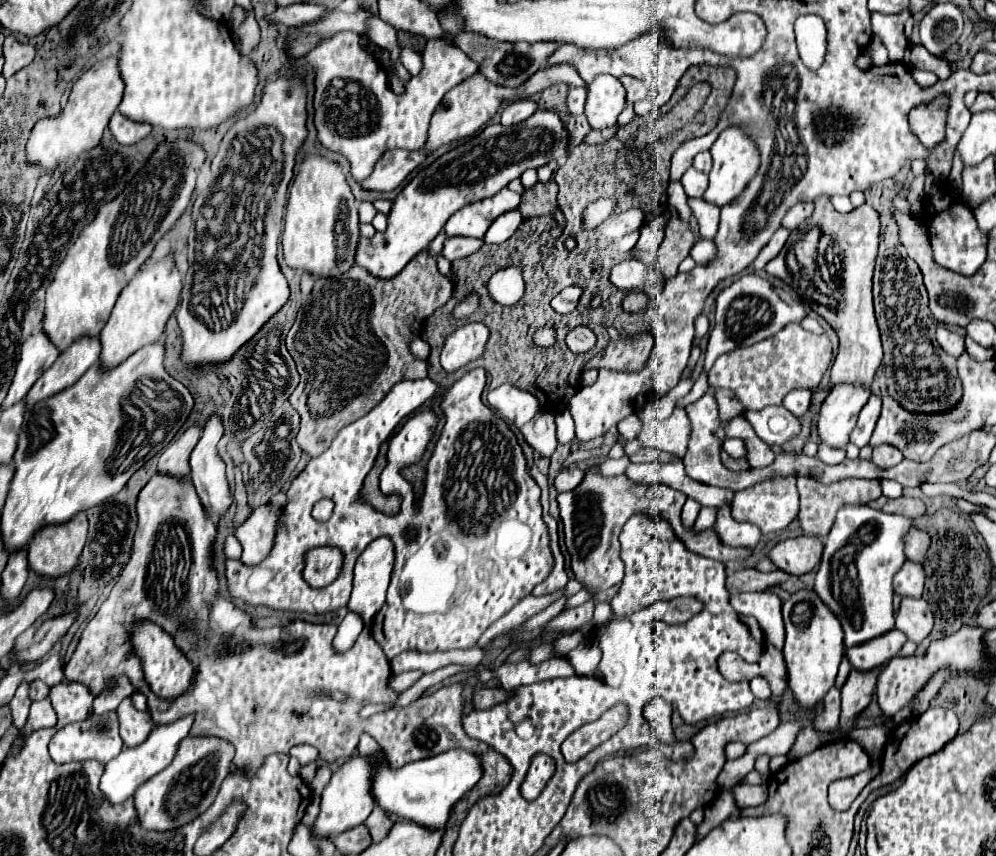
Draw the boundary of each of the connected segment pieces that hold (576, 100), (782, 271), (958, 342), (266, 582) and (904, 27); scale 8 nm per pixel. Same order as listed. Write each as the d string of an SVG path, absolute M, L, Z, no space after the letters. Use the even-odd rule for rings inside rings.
M587 86L581 88L571 88L567 96L567 106L571 114L583 114L585 112L585 100L587 100Z
M777 256L773 258L767 266L765 266L765 272L771 274L771 276L777 276L781 278L783 282L791 282L791 274L787 274L787 256Z
M939 326L937 328L937 342L943 346L943 350L947 350L947 354L951 354L955 358L965 350L963 338L957 332L947 330L945 326Z
M421 378L421 380L403 380L399 384L395 384L389 394L371 410L367 412L363 418L359 418L357 422L353 422L351 426L345 426L333 440L333 444L319 456L319 458L311 458L309 464L305 466L305 470L291 482L289 490L287 490L287 504L283 506L283 514L279 516L279 522L277 522L277 532L275 532L275 540L273 540L273 548L269 552L269 556L259 562L257 566L245 566L241 560L225 560L225 578L227 578L227 586L229 586L229 594L233 598L241 598L245 604L249 606L267 606L271 610L291 610L291 612L309 612L309 614L325 614L325 612L335 612L343 606L347 606L349 602L349 594L351 594L351 580L353 580L353 566L355 566L355 560L357 556L365 550L365 546L373 540L373 538L379 538L379 536L389 536L393 542L395 542L395 548L397 548L397 562L395 562L395 572L391 576L391 584L389 584L389 590L387 590L387 602L385 606L379 611L385 614L383 618L383 639L377 640L381 648L385 650L387 658L395 658L397 654L405 652L405 650L419 650L419 652L447 652L447 650L455 650L455 648L473 648L477 644L477 640L481 638L481 634L495 622L499 620L503 614L507 614L507 610L511 610L519 600L523 600L525 596L531 594L531 590L543 582L547 578L547 574L551 574L553 570L553 554L551 554L551 548L549 548L549 530L547 530L547 524L543 522L543 516L541 516L541 504L539 504L539 486L537 482L529 476L527 472L527 462L523 460L523 450L515 438L515 434L511 432L511 428L505 424L505 422L497 422L499 418L495 418L493 410L489 406L483 404L483 400L449 400L449 398L443 398L441 402L441 408L445 412L445 428L437 440L437 448L427 464L427 478L425 478L425 494L423 494L423 500L419 504L419 510L413 508L413 492L409 488L407 494L403 494L403 504L401 504L401 510L399 514L395 516L387 516L387 514L381 514L381 512L375 512L371 506L367 504L359 504L357 500L357 494L363 486L363 480L365 476L369 474L369 470L373 468L375 464L375 458L377 458L377 452L379 452L379 446L385 438L389 438L389 434L395 430L395 426L401 422L401 418L409 416L411 412L415 412L415 408L423 406L427 400L431 400L435 394L439 392L437 384L431 380L431 378ZM321 498L331 498L335 502L335 508L333 508L333 514L331 514L331 520L327 522L317 522L313 516L311 516L311 510L313 510L313 504ZM407 532L415 532L415 538L413 540L407 540ZM317 546L337 546L343 550L345 554L345 562L343 562L343 570L339 574L339 578L325 586L325 588L311 588L305 580L303 580L303 566L305 566L305 552L311 550L311 548L317 548Z
M905 8L897 14L873 12L871 16L875 20L875 36L879 36L881 42L887 46L887 50L891 52L889 60L903 62L903 54L909 44L909 34L913 28L911 12Z

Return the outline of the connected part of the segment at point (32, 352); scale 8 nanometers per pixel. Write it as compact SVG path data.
M35 330L35 334L31 334L31 338L27 338L27 342L21 346L21 360L17 362L15 378L1 410L7 410L15 402L21 402L27 390L31 390L31 386L35 384L35 378L39 378L43 370L47 370L55 362L57 356L59 352L45 336L45 332Z

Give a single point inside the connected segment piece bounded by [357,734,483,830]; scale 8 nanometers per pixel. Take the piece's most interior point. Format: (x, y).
(424, 791)

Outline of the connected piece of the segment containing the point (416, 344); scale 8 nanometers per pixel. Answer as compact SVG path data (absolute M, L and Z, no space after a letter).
M415 338L415 340L411 342L411 352L413 352L417 358L427 360L429 354L431 354L431 346L429 346L423 338Z

